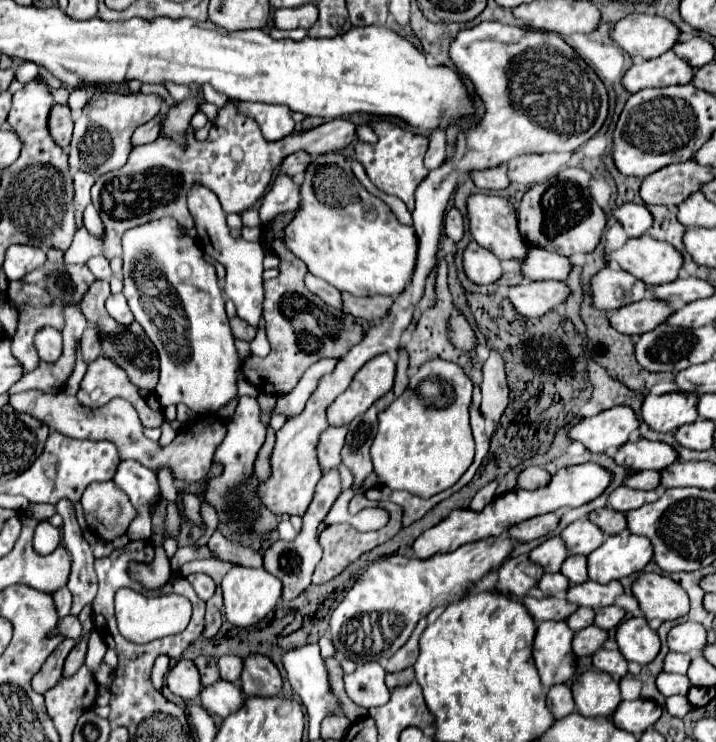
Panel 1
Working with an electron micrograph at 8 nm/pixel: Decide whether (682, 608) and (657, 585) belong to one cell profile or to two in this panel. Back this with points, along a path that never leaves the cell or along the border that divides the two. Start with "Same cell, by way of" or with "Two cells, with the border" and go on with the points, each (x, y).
Same cell, by way of (673, 596)

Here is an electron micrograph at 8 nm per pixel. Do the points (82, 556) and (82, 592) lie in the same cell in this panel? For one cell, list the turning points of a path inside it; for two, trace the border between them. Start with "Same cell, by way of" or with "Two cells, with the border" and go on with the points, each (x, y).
Same cell, by way of (73, 579)

